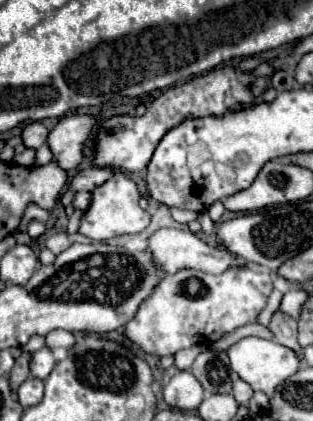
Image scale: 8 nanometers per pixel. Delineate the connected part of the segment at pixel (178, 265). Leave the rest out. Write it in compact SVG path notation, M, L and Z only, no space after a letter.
M160 228L148 238L146 250L152 254L152 262L162 270L164 274L174 274L182 268L194 268L210 274L224 272L232 262L238 262L230 252L226 252L222 246L210 246L204 240L200 240L196 234L188 230L176 230L176 228Z

